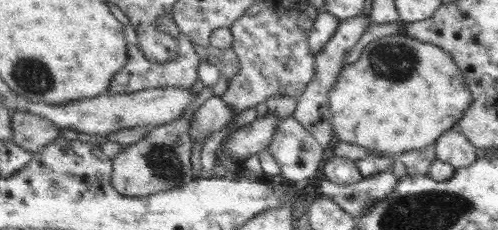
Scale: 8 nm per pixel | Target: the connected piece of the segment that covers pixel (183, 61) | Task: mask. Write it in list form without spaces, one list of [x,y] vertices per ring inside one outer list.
[[[164,16],[159,19],[159,27],[162,31],[169,33],[175,37],[179,43],[178,59],[163,63],[154,63],[150,61],[145,55],[143,50],[138,45],[130,44],[128,46],[128,63],[115,75],[112,80],[109,91],[111,93],[132,94],[147,90],[150,88],[166,88],[166,87],[185,87],[188,89],[198,81],[198,67],[200,67],[200,57],[194,51],[191,38],[184,34],[179,25],[175,24],[170,16]]]

